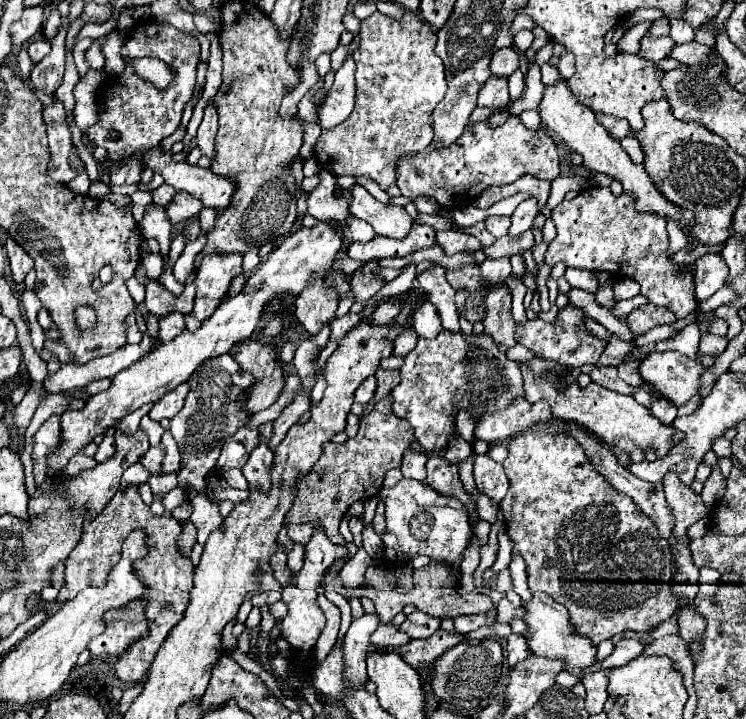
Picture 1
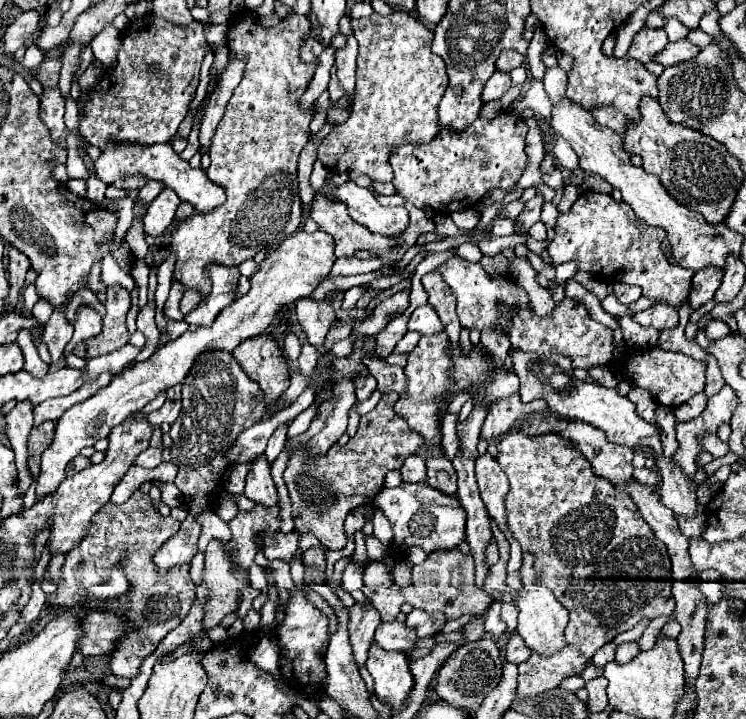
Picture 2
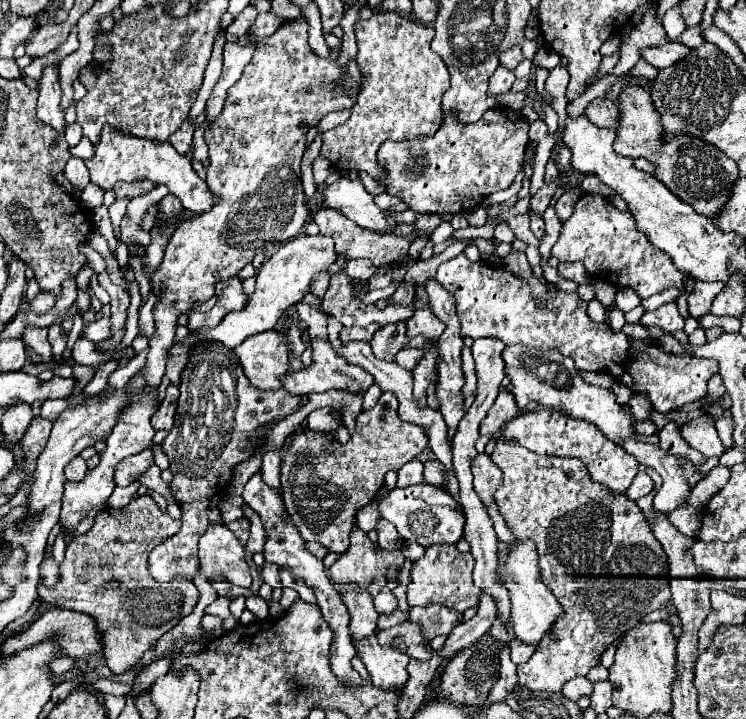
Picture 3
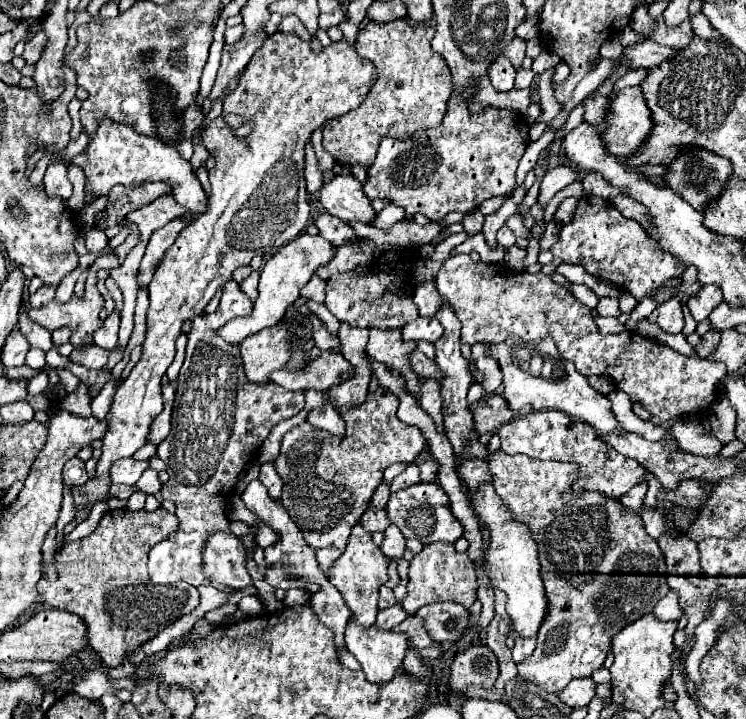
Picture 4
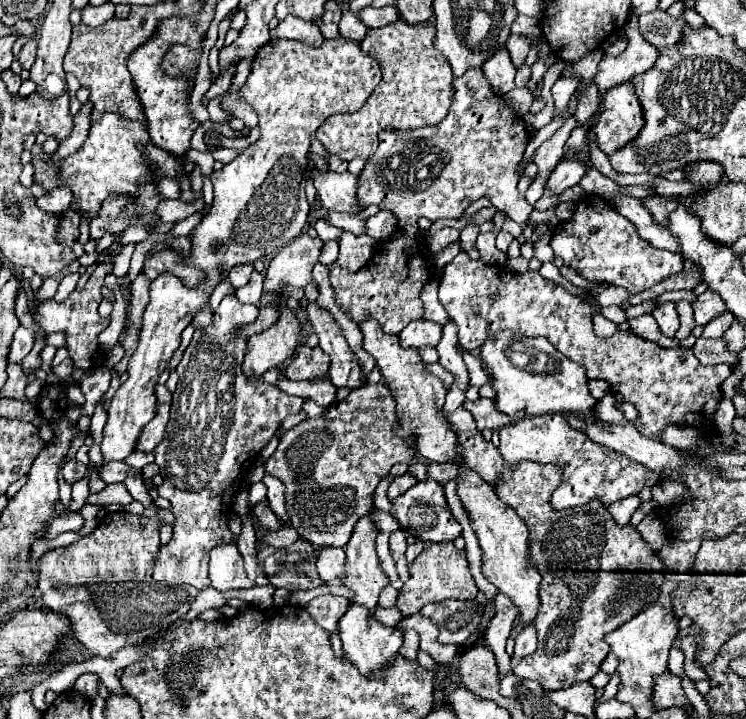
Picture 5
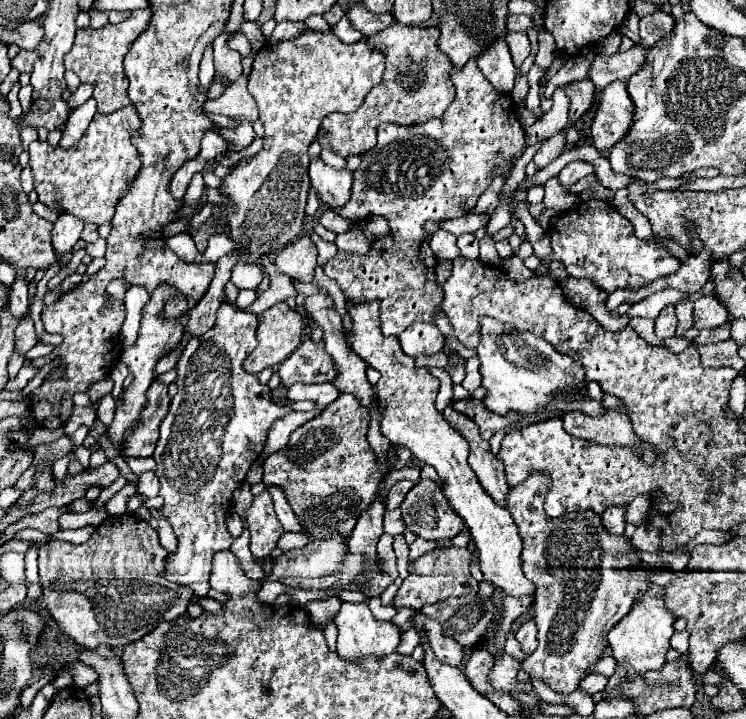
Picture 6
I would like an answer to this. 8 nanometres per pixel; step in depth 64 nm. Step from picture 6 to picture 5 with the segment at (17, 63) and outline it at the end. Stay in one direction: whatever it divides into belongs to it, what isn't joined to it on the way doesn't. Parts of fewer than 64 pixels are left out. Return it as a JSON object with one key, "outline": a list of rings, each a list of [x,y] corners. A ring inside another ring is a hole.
{"outline":[[[32,38],[32,40],[28,40],[28,42],[24,44],[24,48],[22,48],[20,56],[18,56],[22,68],[30,68],[30,66],[34,64],[34,58],[36,58],[36,44],[38,44],[38,38]]]}

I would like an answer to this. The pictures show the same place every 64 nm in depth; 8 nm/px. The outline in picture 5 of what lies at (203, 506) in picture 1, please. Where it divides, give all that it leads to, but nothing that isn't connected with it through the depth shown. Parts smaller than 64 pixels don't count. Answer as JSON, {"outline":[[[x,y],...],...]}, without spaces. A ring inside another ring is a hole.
{"outline":[[[236,542],[216,544],[216,548],[210,550],[208,570],[210,582],[218,590],[248,589],[255,586],[244,572],[244,560],[238,552]]]}

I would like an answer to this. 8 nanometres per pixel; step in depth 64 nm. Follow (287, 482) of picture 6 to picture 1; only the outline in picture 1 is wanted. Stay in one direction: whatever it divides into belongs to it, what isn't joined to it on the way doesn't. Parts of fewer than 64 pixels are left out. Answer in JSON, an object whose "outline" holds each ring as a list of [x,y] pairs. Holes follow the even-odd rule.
{"outline":[[[384,398],[374,404],[372,412],[362,418],[360,430],[354,438],[346,440],[344,444],[328,442],[324,444],[324,454],[312,466],[310,474],[298,480],[298,496],[294,500],[292,510],[284,518],[286,524],[294,522],[320,522],[326,528],[326,536],[334,544],[342,544],[344,538],[338,532],[338,524],[344,512],[356,500],[366,500],[376,496],[382,488],[382,478],[390,468],[398,468],[402,462],[404,452],[410,448],[414,440],[412,428],[392,414],[392,398]]]}

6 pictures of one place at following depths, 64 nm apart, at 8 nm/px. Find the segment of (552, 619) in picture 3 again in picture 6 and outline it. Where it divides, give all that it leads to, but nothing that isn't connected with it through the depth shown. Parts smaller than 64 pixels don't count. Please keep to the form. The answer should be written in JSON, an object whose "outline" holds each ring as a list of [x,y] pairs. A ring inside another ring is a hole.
{"outline":[[[346,302],[346,304],[348,304],[348,310],[350,310],[350,316],[352,316],[352,322],[354,322],[352,336],[350,336],[350,348],[358,356],[362,356],[366,360],[366,364],[374,366],[382,374],[382,378],[376,384],[376,394],[380,396],[380,402],[386,406],[386,412],[384,412],[382,422],[380,422],[382,434],[392,444],[400,444],[400,446],[408,448],[424,464],[430,464],[438,470],[438,474],[442,478],[442,484],[446,484],[444,494],[446,494],[450,506],[454,508],[456,514],[460,514],[464,518],[464,524],[466,524],[466,528],[470,530],[470,534],[474,538],[474,544],[480,552],[480,568],[482,568],[482,574],[486,576],[486,580],[490,580],[494,586],[502,588],[510,596],[534,596],[536,586],[534,586],[534,582],[528,582],[528,578],[522,572],[522,558],[520,558],[522,556],[522,540],[520,540],[520,530],[516,528],[516,522],[512,520],[512,514],[504,506],[496,504],[488,496],[488,492],[484,492],[480,480],[476,480],[476,474],[468,466],[468,442],[458,432],[454,432],[450,428],[450,424],[442,418],[442,414],[436,410],[436,396],[440,392],[440,380],[434,378],[426,368],[418,368],[416,360],[402,352],[396,336],[384,336],[380,332],[376,302],[368,302],[368,304],[364,304],[364,302],[358,302],[358,304]]]}

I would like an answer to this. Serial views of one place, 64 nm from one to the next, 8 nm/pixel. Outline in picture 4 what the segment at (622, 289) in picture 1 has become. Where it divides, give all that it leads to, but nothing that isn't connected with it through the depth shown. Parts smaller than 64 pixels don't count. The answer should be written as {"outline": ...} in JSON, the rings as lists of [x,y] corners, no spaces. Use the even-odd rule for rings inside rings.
{"outline":[[[623,290],[622,294],[619,296],[618,303],[622,313],[630,312],[637,305],[636,299],[626,290]]]}

